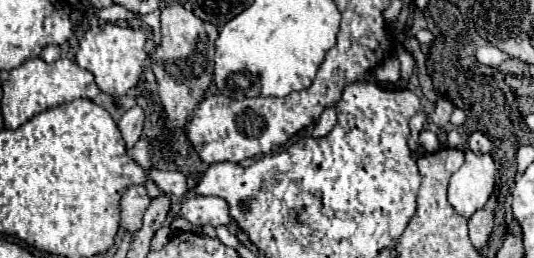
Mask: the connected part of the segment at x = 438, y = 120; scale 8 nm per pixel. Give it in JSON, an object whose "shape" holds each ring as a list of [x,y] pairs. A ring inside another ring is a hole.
{"shape":[[[440,96],[440,98],[436,100],[436,106],[434,106],[434,112],[432,112],[430,120],[432,120],[438,128],[442,128],[442,126],[446,126],[446,124],[450,122],[452,112],[454,112],[454,104],[452,104],[450,100],[446,100],[444,96]]]}

